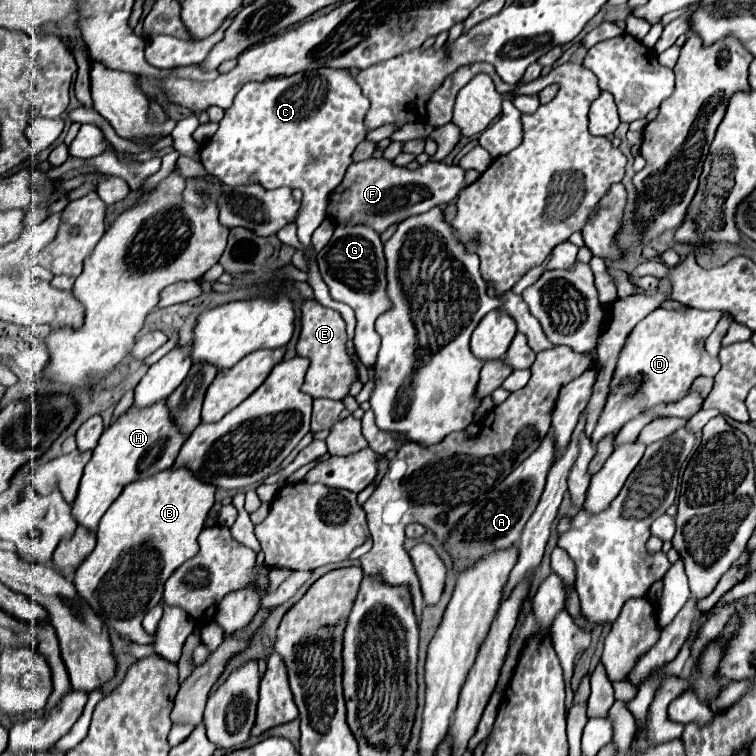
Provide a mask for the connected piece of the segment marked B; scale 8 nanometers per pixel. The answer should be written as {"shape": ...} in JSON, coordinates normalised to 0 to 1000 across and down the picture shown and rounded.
{"shape":[[[225,619],[204,627],[204,632],[198,630],[169,640],[164,651],[153,659],[153,664],[140,675],[132,688],[127,725],[103,749],[98,762],[98,775],[103,786],[122,802],[122,807],[138,820],[140,828],[151,831],[159,841],[169,841],[177,849],[201,849],[201,841],[193,839],[188,831],[188,817],[201,799],[212,799],[217,770],[225,765],[225,759],[262,733],[262,706],[267,704],[275,675],[283,667],[283,651],[283,643],[257,635],[251,624],[246,624],[246,619]]]}

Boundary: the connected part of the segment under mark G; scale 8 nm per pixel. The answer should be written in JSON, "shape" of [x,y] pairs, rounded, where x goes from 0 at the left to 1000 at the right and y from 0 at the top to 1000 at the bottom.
{"shape":[[[444,299],[442,312],[431,323],[426,333],[418,339],[423,362],[437,381],[437,392],[447,399],[460,402],[471,413],[471,444],[468,460],[484,487],[495,484],[503,444],[495,437],[497,421],[516,407],[516,397],[511,397],[511,344],[505,333],[503,312],[484,299]]]}

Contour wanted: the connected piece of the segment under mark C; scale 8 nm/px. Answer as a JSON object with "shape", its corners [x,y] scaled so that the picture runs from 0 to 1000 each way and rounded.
{"shape":[[[421,90],[415,95],[394,95],[386,101],[373,101],[373,103],[357,103],[349,108],[328,108],[312,127],[310,138],[296,148],[296,156],[291,159],[291,169],[288,175],[270,190],[270,196],[265,198],[265,209],[267,209],[267,220],[272,222],[275,230],[286,233],[288,238],[294,238],[302,246],[315,246],[315,243],[325,243],[333,238],[341,238],[349,249],[370,249],[370,246],[381,246],[381,249],[397,249],[401,254],[398,266],[398,276],[392,287],[394,317],[402,323],[402,328],[413,328],[413,310],[415,304],[423,299],[423,294],[429,291],[429,280],[431,280],[431,270],[434,270],[434,257],[452,241],[458,222],[466,217],[466,201],[468,196],[484,183],[484,167],[481,167],[481,156],[484,148],[489,143],[489,132],[484,132],[479,127],[479,116],[474,114],[474,108],[468,106],[468,101],[463,98],[463,93],[444,93],[444,90]]]}

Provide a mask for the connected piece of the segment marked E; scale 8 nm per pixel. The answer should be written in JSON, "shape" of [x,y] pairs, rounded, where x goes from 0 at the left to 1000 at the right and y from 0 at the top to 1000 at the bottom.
{"shape":[[[415,397],[399,399],[399,423],[397,423],[397,447],[392,455],[394,471],[407,471],[410,487],[405,492],[405,503],[399,516],[415,526],[439,526],[452,529],[460,521],[460,513],[468,503],[468,484],[463,479],[458,463],[458,426],[450,413],[439,407],[429,407]]]}

